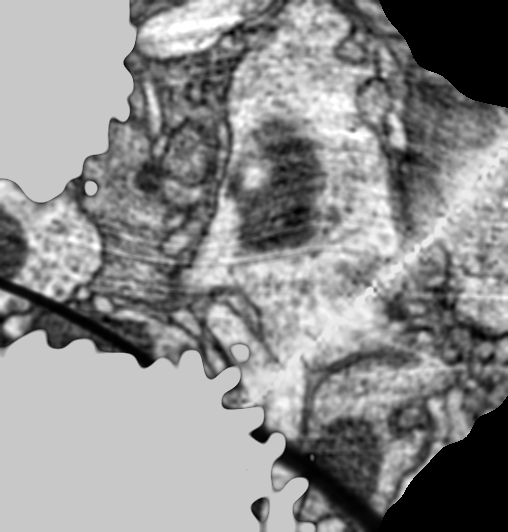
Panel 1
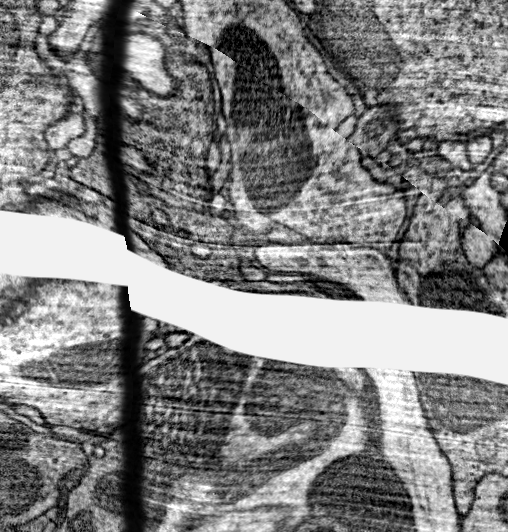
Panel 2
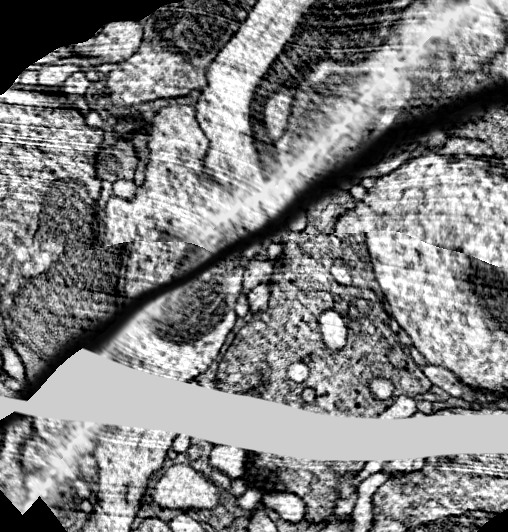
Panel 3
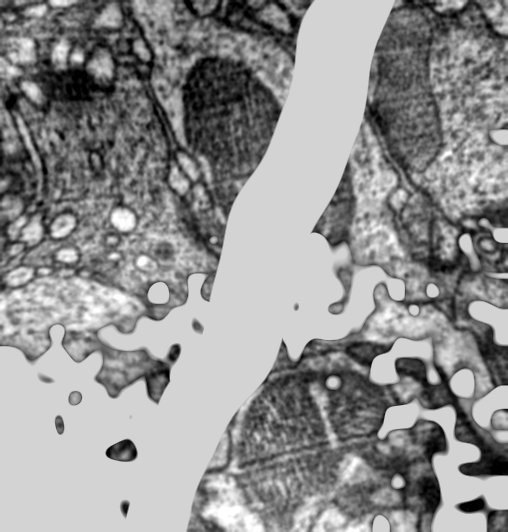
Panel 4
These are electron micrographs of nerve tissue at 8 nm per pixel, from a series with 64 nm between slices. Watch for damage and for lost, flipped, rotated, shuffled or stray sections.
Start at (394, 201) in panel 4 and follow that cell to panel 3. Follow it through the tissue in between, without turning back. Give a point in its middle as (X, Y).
(122, 187)

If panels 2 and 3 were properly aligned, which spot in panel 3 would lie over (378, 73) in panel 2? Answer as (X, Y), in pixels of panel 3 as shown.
(73, 197)

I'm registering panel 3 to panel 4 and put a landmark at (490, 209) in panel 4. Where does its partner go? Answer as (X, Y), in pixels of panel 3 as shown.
(63, 108)

